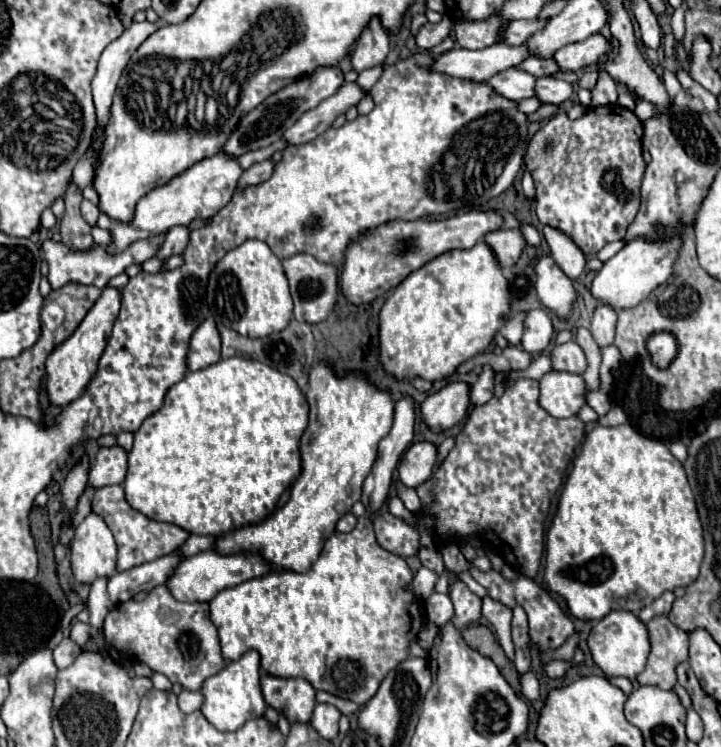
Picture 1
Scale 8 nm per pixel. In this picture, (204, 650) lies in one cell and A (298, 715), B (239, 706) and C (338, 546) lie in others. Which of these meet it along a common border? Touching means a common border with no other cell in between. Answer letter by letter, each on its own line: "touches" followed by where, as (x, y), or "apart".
A: apart
B: touches (212, 675)
C: touches (217, 633)

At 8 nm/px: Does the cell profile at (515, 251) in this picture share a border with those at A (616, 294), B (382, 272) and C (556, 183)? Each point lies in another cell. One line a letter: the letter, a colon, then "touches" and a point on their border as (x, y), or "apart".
A: apart
B: touches (493, 231)
C: apart

